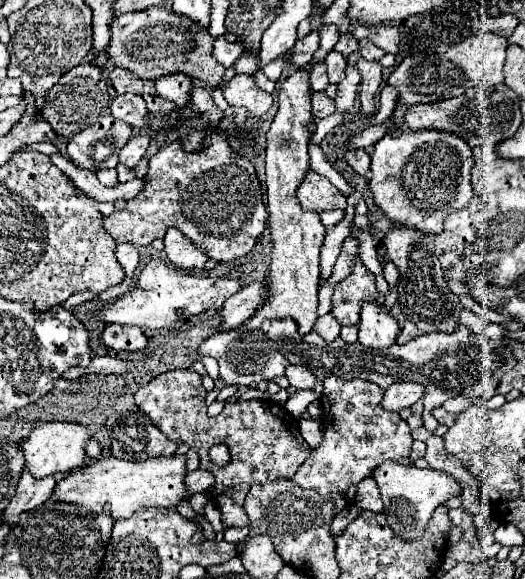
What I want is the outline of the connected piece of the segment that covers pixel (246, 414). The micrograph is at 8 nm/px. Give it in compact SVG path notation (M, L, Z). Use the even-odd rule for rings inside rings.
M170 370L164 372L160 376L156 376L154 380L150 380L148 384L144 384L142 388L138 388L138 392L134 394L136 406L140 410L144 410L150 420L160 426L160 430L178 446L180 444L188 444L190 448L194 448L200 454L200 468L210 470L216 476L216 484L212 486L212 490L208 490L208 496L212 500L212 504L222 512L222 524L224 528L232 528L232 526L246 526L248 524L248 514L244 510L244 498L250 490L252 482L268 482L268 480L276 480L276 478L292 478L296 474L296 470L300 468L300 464L310 456L310 446L306 444L306 440L300 436L298 430L298 420L288 414L280 404L272 404L270 400L236 400L224 406L224 410L220 412L220 416L210 418L206 414L206 390L202 386L202 376L194 370ZM216 444L226 444L230 450L230 462L226 466L216 466L210 462L208 458L208 450Z

